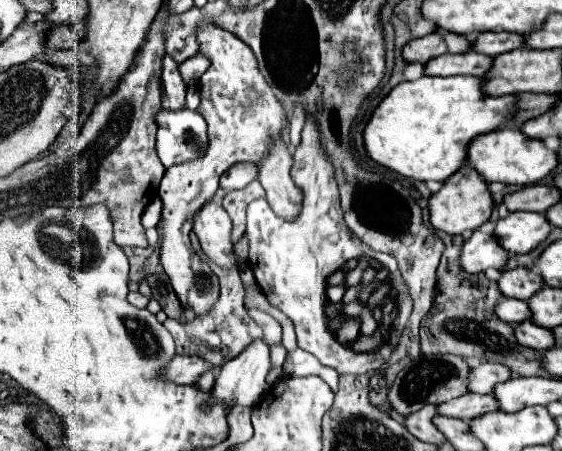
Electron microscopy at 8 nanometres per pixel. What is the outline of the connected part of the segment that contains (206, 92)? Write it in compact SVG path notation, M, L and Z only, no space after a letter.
M200 21L196 25L198 53L210 59L208 71L200 77L200 105L198 113L208 123L208 151L200 159L174 165L166 169L158 195L162 199L162 217L158 223L160 233L160 263L170 277L170 283L184 309L192 309L198 317L212 311L220 295L220 281L206 261L190 245L192 217L218 189L220 175L234 163L252 161L260 163L266 153L268 137L280 133L284 125L284 111L280 101L270 91L266 79L258 71L252 49L216 23Z

